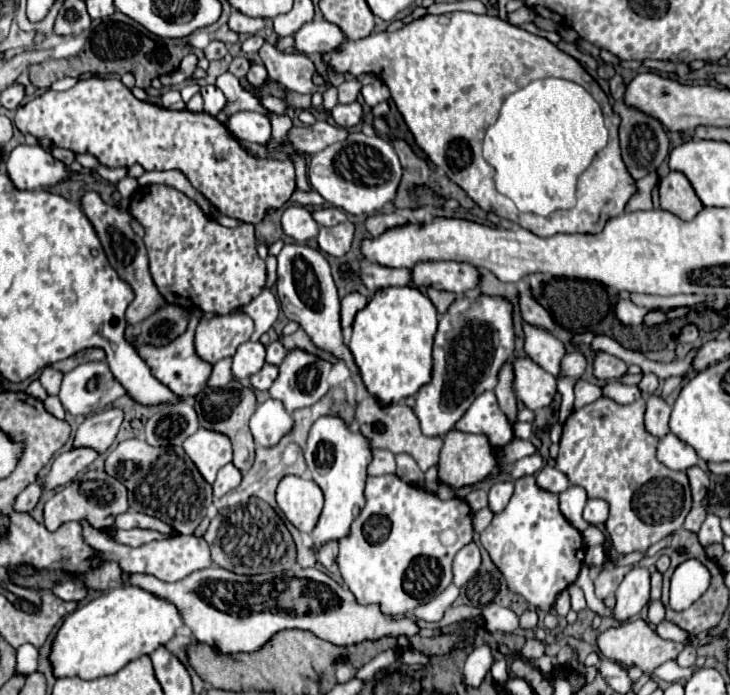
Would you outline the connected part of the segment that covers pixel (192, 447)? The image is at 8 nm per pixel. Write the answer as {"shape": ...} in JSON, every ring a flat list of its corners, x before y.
{"shape":[[203,427,185,439,183,449,191,457,191,461,195,463,195,467,199,469,199,473,207,483,213,483,217,471,223,465,231,463,233,459,231,441,225,435,207,431]]}

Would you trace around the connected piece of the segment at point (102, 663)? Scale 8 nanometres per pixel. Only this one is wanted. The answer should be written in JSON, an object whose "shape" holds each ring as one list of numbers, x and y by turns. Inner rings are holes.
{"shape":[[135,585,109,589,65,617,53,641,53,673,55,677,81,679,113,675,129,661,151,655,159,645,165,645,183,625,181,613,167,599,157,599,157,595]]}

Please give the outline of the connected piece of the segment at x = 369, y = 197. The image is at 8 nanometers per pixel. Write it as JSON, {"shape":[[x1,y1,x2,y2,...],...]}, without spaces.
{"shape":[[361,131,349,133,345,141,333,143,315,153,309,163,311,187,333,207,339,207,351,215,373,213,383,209,395,197,401,181,401,165,395,149,389,141,373,135,367,137]]}

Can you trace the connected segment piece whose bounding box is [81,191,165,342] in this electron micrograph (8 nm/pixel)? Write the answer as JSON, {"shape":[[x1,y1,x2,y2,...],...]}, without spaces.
{"shape":[[87,191,83,197,81,197,81,207,87,215,87,219,93,223,99,239,101,239,101,245,105,249,105,255,111,263,111,267,119,273,121,279,125,279,131,289,135,291,135,299,131,301,131,305,127,307,127,321,129,325,125,330,125,338,128,342,134,337,133,326,143,319,147,319,151,313,155,313,163,303,165,299,161,297,161,293,157,291,153,279,151,279,151,273,149,273,149,263,147,263,147,251,145,251,145,245,143,245,143,239,135,235,135,231,131,229,131,213,129,211,121,211,121,209,113,209,111,203,105,203,101,201,99,193,95,191]]}

